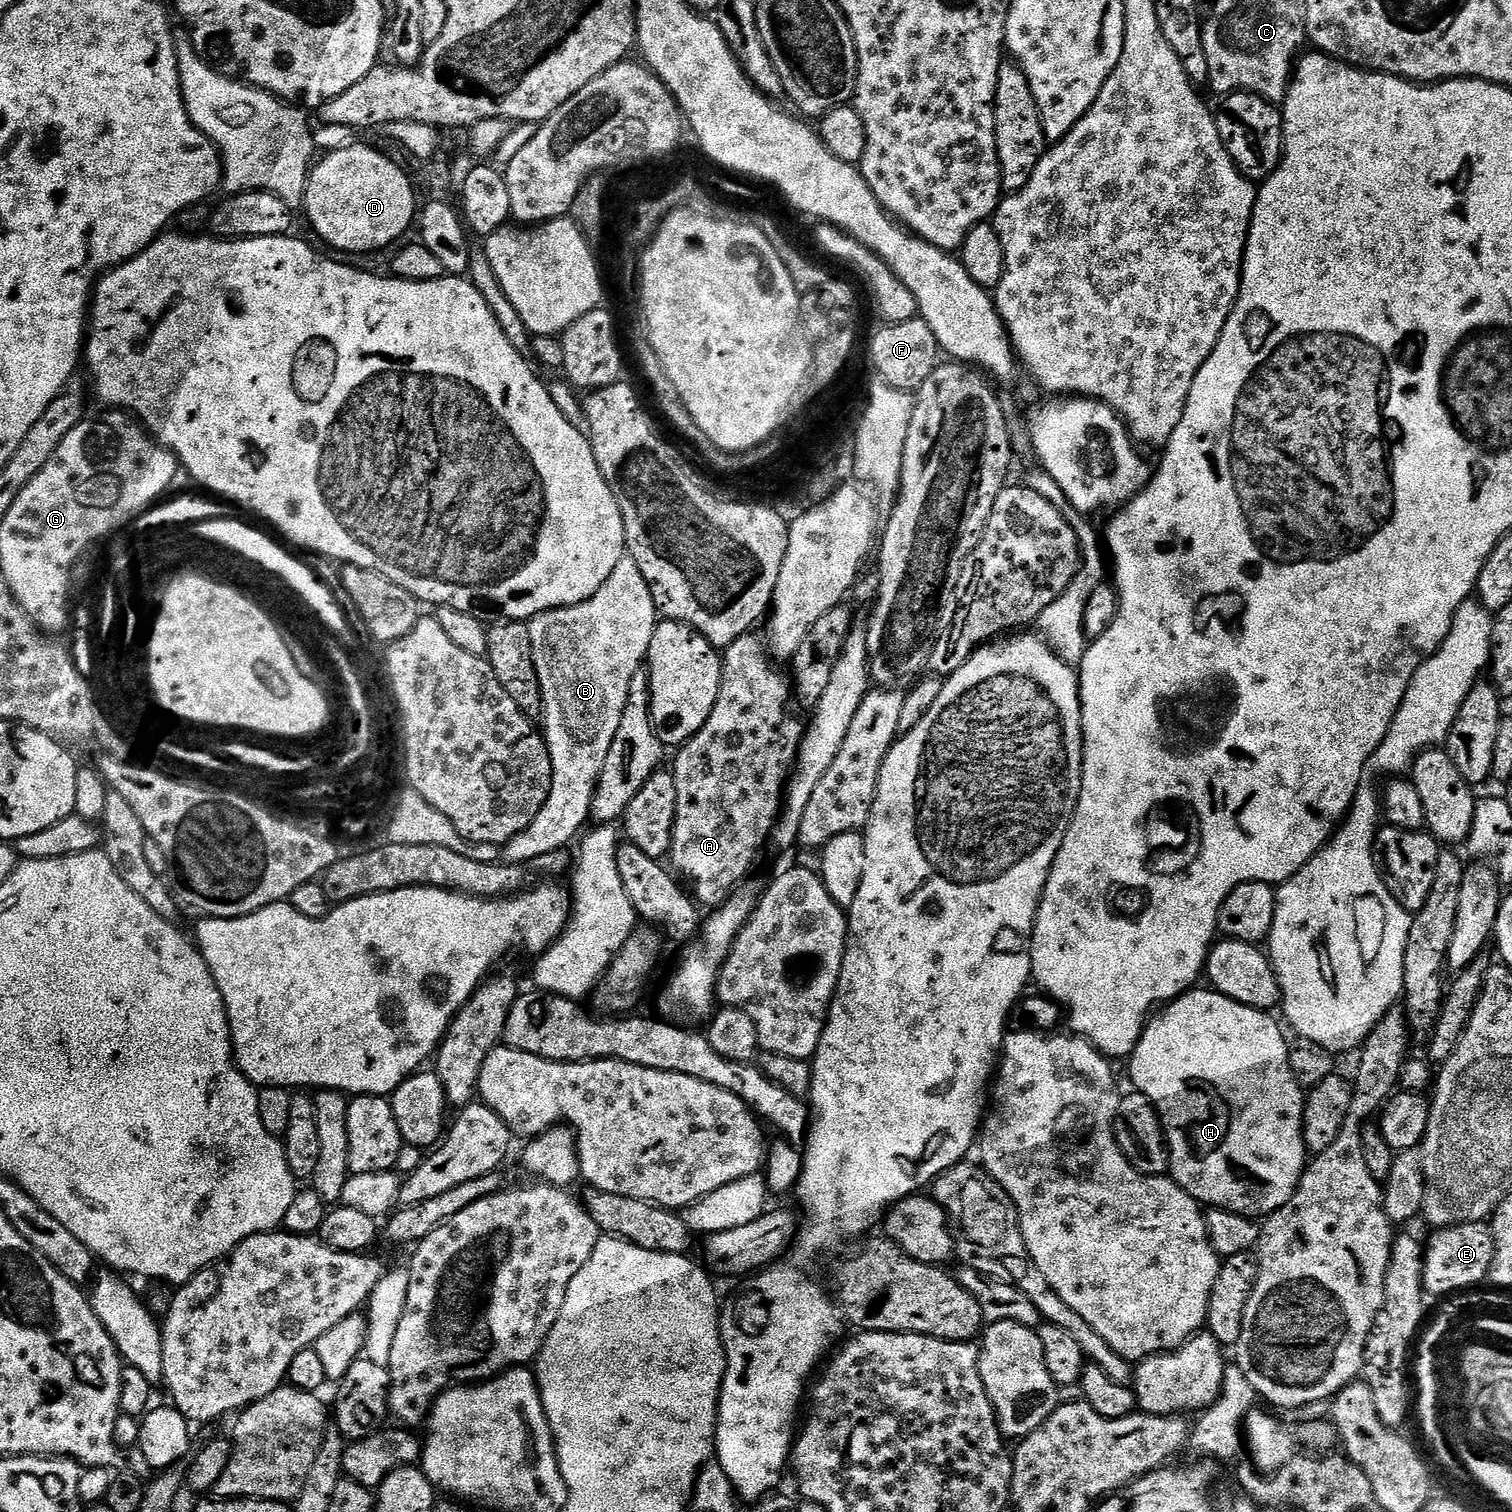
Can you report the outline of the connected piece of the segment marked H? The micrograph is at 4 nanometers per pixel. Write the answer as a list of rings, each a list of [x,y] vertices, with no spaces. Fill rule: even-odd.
[[[1189,990],[1182,996],[1176,997],[1163,1009],[1161,1016],[1153,1015],[1144,1026],[1144,1033],[1140,1036],[1138,1046],[1132,1051],[1127,1061],[1128,1072],[1132,1075],[1131,1087],[1141,1092],[1156,1108],[1160,1120],[1164,1124],[1164,1135],[1168,1137],[1168,1162],[1170,1165],[1171,1179],[1186,1194],[1195,1198],[1197,1204],[1208,1208],[1221,1208],[1227,1212],[1237,1212],[1243,1216],[1253,1218],[1267,1218],[1273,1212],[1277,1212],[1296,1192],[1300,1184],[1300,1178],[1304,1175],[1306,1161],[1310,1153],[1304,1146],[1304,1101],[1305,1089],[1294,1078],[1290,1070],[1290,1054],[1288,1053],[1289,1037],[1284,1037],[1285,1029],[1281,1021],[1272,1017],[1271,1011],[1254,1006],[1246,1006],[1229,996],[1223,996],[1221,992],[1207,990],[1208,992],[1196,992]]]

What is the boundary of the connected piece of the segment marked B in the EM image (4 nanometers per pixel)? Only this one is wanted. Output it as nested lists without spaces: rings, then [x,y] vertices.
[[[627,554],[620,559],[618,566],[614,566],[614,574],[606,578],[606,582],[590,599],[574,606],[551,608],[549,612],[542,612],[527,621],[534,670],[538,674],[542,692],[542,735],[552,759],[552,789],[542,810],[538,810],[538,818],[534,818],[534,822],[530,822],[522,834],[503,845],[505,861],[532,861],[550,851],[567,849],[571,840],[575,841],[581,835],[580,827],[592,816],[594,790],[602,774],[602,766],[606,766],[606,754],[610,754],[614,733],[622,723],[622,710],[626,710],[628,705],[630,678],[634,678],[634,674],[641,671],[647,661],[657,623],[658,613],[650,586]]]

